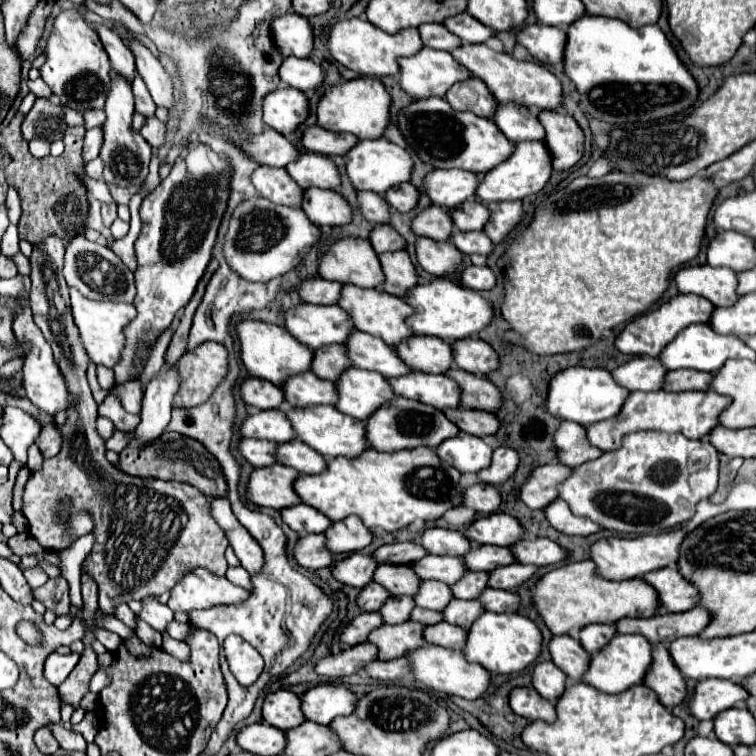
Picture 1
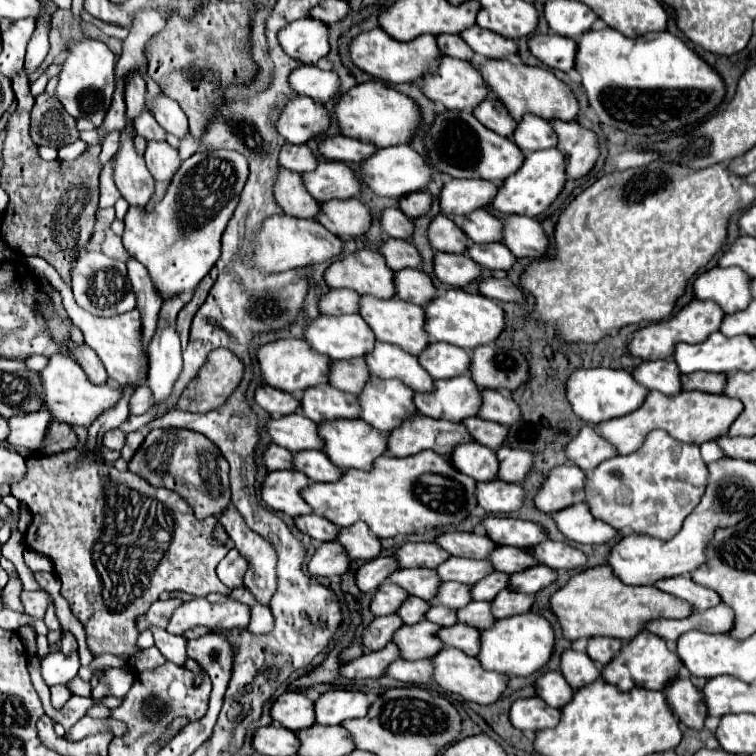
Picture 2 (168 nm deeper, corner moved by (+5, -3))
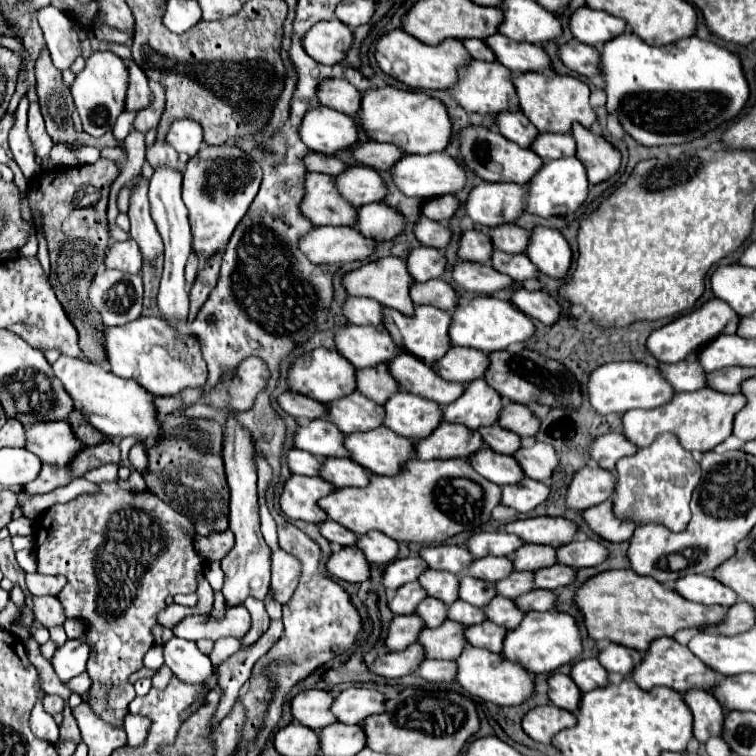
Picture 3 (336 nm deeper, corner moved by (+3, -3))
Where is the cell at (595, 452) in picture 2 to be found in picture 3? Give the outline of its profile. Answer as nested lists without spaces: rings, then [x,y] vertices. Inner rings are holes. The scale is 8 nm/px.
[[[607,433],[599,439],[595,439],[589,449],[591,461],[595,461],[599,467],[603,467],[607,471],[613,471],[615,463],[621,457],[629,457],[635,451],[637,451],[637,447],[629,439],[625,439],[623,433]]]

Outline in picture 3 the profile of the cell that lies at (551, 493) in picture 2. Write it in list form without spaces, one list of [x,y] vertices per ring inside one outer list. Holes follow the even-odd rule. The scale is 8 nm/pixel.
[[[585,465],[581,471],[575,473],[565,503],[571,509],[587,509],[593,505],[599,505],[607,501],[615,491],[615,473],[601,469],[601,467],[589,467]]]

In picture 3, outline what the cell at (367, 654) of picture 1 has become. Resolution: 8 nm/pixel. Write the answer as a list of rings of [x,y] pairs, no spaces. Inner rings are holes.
[[[413,643],[405,651],[385,653],[381,657],[377,657],[377,661],[371,665],[371,671],[377,675],[383,675],[383,677],[403,677],[403,675],[415,673],[423,659],[425,659],[423,645]]]

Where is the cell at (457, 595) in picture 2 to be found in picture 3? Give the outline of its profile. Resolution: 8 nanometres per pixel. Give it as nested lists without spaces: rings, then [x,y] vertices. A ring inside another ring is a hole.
[[[465,575],[465,577],[461,577],[459,597],[475,607],[485,607],[495,597],[495,583]]]

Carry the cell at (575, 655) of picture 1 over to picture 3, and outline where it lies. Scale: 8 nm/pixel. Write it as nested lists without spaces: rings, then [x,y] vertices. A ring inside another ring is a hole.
[[[583,659],[583,661],[575,663],[575,667],[571,671],[571,679],[577,683],[577,687],[583,693],[587,693],[587,691],[607,685],[607,671],[603,669],[603,665],[597,659]]]

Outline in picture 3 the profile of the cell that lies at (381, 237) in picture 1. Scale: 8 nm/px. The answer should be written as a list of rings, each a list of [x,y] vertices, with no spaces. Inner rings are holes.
[[[417,247],[407,257],[407,269],[419,283],[439,279],[445,271],[445,265],[447,265],[445,255],[439,249],[431,247]]]

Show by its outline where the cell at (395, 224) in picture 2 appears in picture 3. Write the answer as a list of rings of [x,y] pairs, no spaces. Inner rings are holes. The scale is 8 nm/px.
[[[419,217],[419,221],[413,227],[417,239],[427,245],[427,247],[435,247],[435,249],[445,249],[451,243],[451,229],[445,223],[439,221],[431,221],[427,217]]]

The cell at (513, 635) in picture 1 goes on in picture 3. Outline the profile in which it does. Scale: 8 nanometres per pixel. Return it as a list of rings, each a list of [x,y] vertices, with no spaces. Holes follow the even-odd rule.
[[[529,611],[521,621],[521,625],[507,633],[503,643],[503,655],[511,661],[523,663],[525,669],[535,675],[553,673],[561,665],[567,665],[575,657],[579,657],[581,651],[583,651],[583,643],[577,621],[569,613],[561,613],[561,611],[545,611],[545,613]]]

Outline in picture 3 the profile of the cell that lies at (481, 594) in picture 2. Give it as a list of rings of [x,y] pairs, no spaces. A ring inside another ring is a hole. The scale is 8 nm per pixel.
[[[513,571],[509,577],[497,581],[497,595],[517,599],[519,595],[531,591],[533,585],[533,571]]]

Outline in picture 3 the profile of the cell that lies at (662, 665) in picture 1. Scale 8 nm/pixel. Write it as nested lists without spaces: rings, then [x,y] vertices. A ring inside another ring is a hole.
[[[691,689],[685,695],[685,703],[693,711],[693,735],[699,743],[705,743],[709,737],[719,737],[723,731],[723,707],[719,707],[719,701],[701,689]]]

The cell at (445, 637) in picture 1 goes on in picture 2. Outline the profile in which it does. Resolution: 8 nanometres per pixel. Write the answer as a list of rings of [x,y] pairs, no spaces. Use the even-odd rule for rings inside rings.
[[[453,625],[453,627],[441,627],[437,631],[437,637],[445,647],[455,647],[465,651],[467,655],[477,655],[479,653],[479,631],[469,625]]]

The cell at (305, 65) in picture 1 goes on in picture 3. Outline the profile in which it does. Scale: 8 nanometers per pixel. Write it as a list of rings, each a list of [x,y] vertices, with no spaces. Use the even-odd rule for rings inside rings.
[[[327,79],[321,83],[319,101],[335,111],[355,115],[361,107],[361,93],[345,79]]]

